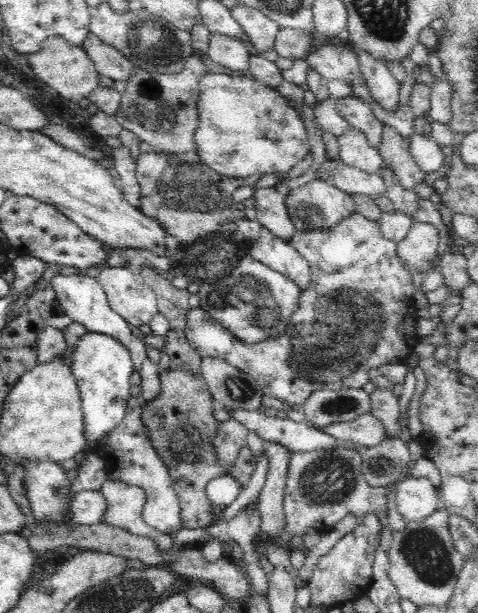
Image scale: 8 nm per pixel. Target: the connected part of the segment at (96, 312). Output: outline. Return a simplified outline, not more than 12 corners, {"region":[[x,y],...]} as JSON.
{"region":[[84,274],[51,279],[65,315],[116,339],[141,376],[142,403],[160,390],[157,364],[103,286]]}

